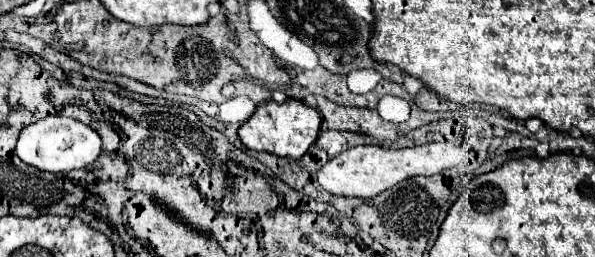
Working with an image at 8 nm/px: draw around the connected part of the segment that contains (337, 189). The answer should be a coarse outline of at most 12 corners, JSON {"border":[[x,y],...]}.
{"border":[[454,143],[362,145],[318,171],[332,195],[372,199],[464,161]]}

